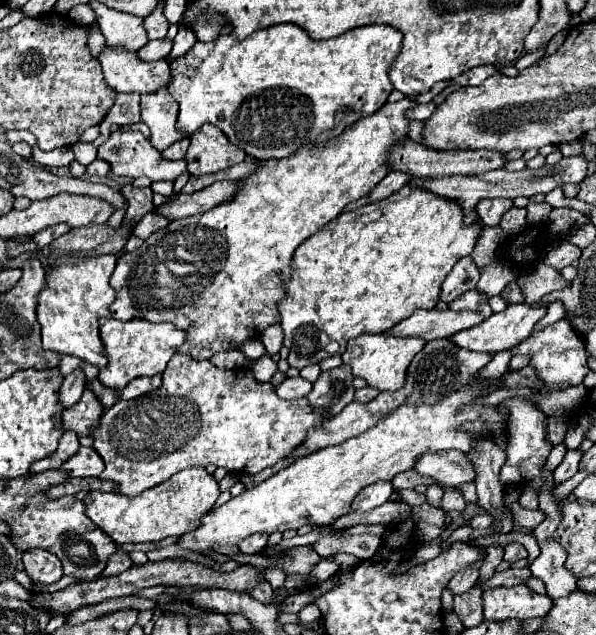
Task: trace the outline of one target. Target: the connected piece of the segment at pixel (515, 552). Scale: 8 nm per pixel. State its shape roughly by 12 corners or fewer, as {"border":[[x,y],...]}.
{"border":[[520,543],[504,547],[504,561],[514,563],[526,559],[526,549]]}

